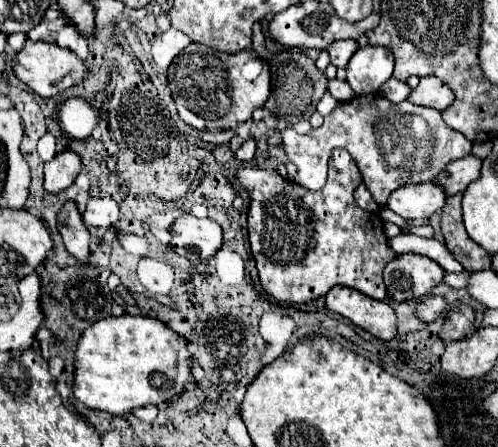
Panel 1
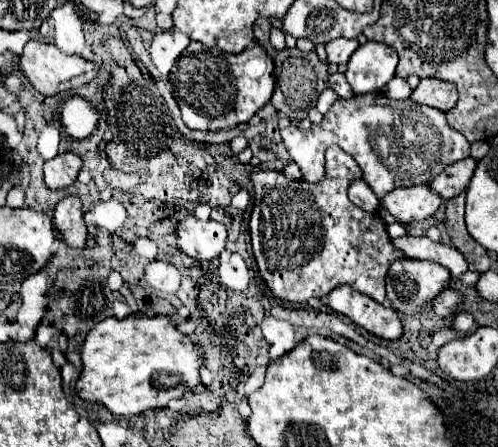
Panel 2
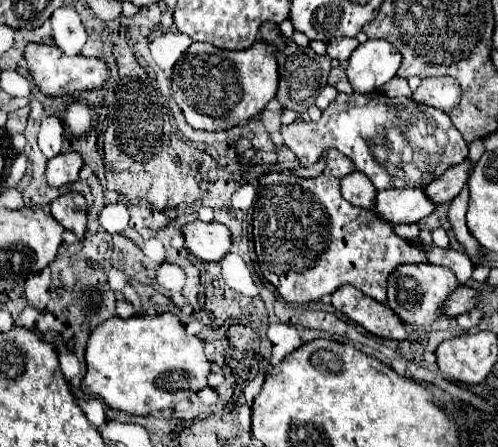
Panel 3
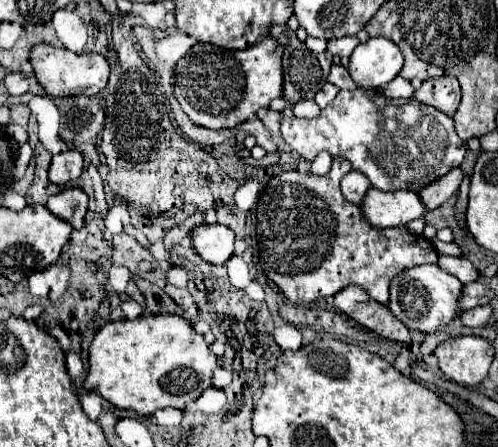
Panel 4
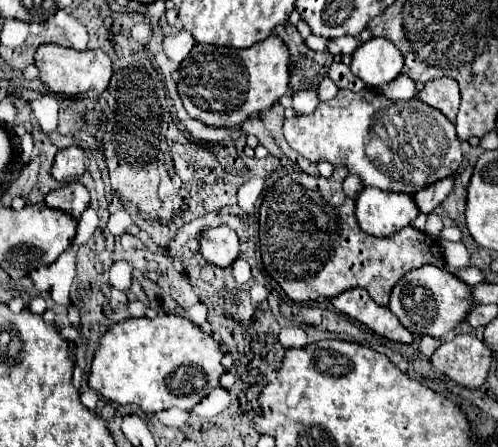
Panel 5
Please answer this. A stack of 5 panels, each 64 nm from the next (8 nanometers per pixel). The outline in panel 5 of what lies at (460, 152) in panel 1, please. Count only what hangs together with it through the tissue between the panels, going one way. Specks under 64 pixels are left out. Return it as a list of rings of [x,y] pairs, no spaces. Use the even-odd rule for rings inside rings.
[[[364,88],[360,92],[338,90],[336,98],[330,102],[322,102],[312,116],[294,116],[284,120],[284,138],[286,142],[300,152],[310,162],[328,160],[334,166],[344,164],[352,174],[360,176],[364,186],[376,186],[380,190],[390,192],[406,192],[416,194],[418,190],[442,180],[460,170],[462,164],[462,148],[456,136],[454,124],[436,108],[412,100],[386,100],[380,92],[372,88]]]

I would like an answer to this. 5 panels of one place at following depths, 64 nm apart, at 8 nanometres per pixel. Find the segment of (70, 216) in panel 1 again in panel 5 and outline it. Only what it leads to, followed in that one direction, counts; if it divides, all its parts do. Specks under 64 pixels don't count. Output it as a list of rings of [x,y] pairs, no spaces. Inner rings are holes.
[[[70,182],[46,196],[46,206],[58,208],[66,214],[70,214],[74,220],[80,220],[82,212],[88,208],[90,194],[80,182]]]

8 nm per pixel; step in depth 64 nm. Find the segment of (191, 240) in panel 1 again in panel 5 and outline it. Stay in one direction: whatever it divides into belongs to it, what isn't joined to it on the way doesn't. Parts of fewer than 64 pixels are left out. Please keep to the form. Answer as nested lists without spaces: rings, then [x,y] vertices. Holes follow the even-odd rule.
[[[228,226],[206,228],[200,232],[200,254],[206,262],[228,268],[238,258],[238,236]]]

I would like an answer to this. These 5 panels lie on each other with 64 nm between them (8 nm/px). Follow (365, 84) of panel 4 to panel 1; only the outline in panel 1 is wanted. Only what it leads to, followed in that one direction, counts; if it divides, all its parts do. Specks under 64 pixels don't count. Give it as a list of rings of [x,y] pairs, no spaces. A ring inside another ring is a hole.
[[[364,46],[346,66],[348,84],[356,94],[374,94],[392,76],[394,56],[388,48]]]

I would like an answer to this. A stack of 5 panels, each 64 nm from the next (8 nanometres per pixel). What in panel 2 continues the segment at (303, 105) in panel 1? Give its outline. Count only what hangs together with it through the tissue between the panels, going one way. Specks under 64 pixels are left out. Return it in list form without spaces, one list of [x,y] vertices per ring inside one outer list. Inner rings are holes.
[[[266,18],[256,20],[254,24],[254,38],[256,42],[266,50],[266,54],[274,60],[274,78],[276,88],[272,94],[270,104],[278,110],[278,114],[288,116],[292,122],[304,120],[308,116],[308,110],[316,106],[318,96],[328,86],[328,64],[322,64],[316,56],[316,52],[300,52],[298,48],[286,48],[286,50],[274,50],[270,44],[270,24]]]

